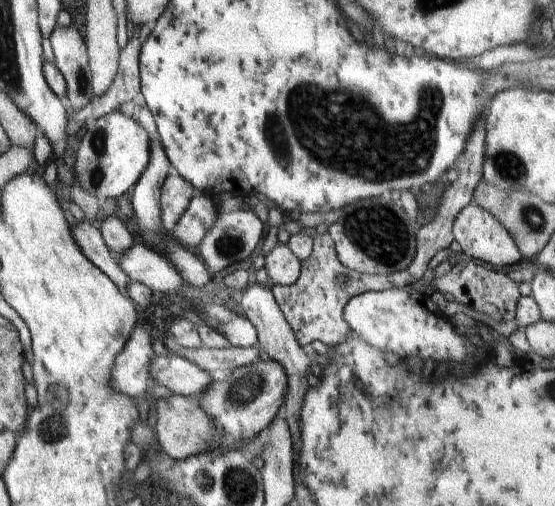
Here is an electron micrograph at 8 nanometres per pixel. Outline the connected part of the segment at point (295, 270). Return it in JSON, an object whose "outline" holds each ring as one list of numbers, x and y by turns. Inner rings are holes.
{"outline":[[278,243,270,251,263,267,269,283,274,286,296,283,301,274,301,261,282,243]]}

